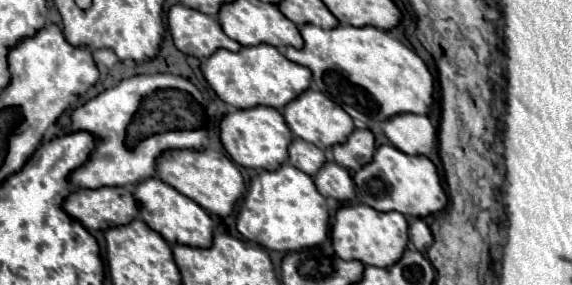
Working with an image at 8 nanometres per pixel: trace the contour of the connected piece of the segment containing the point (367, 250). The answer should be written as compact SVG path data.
M345 204L335 214L331 242L341 260L359 260L363 264L387 268L401 258L407 246L407 220L399 212L379 212L365 204Z

